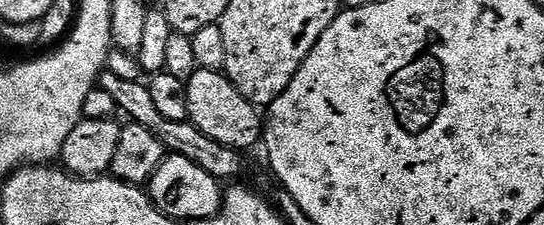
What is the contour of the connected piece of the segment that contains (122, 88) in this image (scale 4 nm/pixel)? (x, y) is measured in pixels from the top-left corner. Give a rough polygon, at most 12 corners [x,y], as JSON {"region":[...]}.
{"region":[[108,72],[100,89],[170,152],[219,180],[245,166],[238,151],[186,121],[167,120],[148,85]]}

